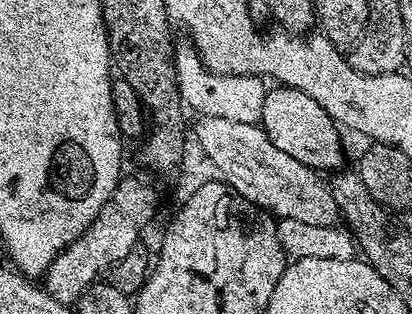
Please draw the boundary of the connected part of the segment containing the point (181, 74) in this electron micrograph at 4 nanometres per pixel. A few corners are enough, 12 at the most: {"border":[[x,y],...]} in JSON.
{"border":[[193,45],[174,51],[178,91],[198,116],[261,123],[267,83],[214,74]]}

